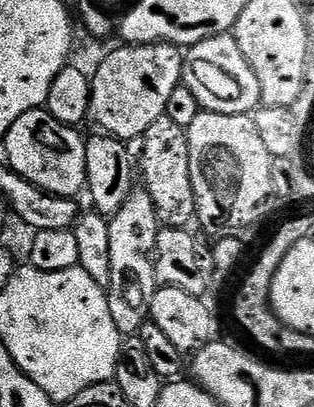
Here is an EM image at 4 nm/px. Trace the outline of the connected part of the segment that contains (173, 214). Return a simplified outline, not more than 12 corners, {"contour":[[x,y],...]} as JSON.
{"contour":[[162,118],[142,137],[138,176],[166,228],[193,223],[188,138]]}

